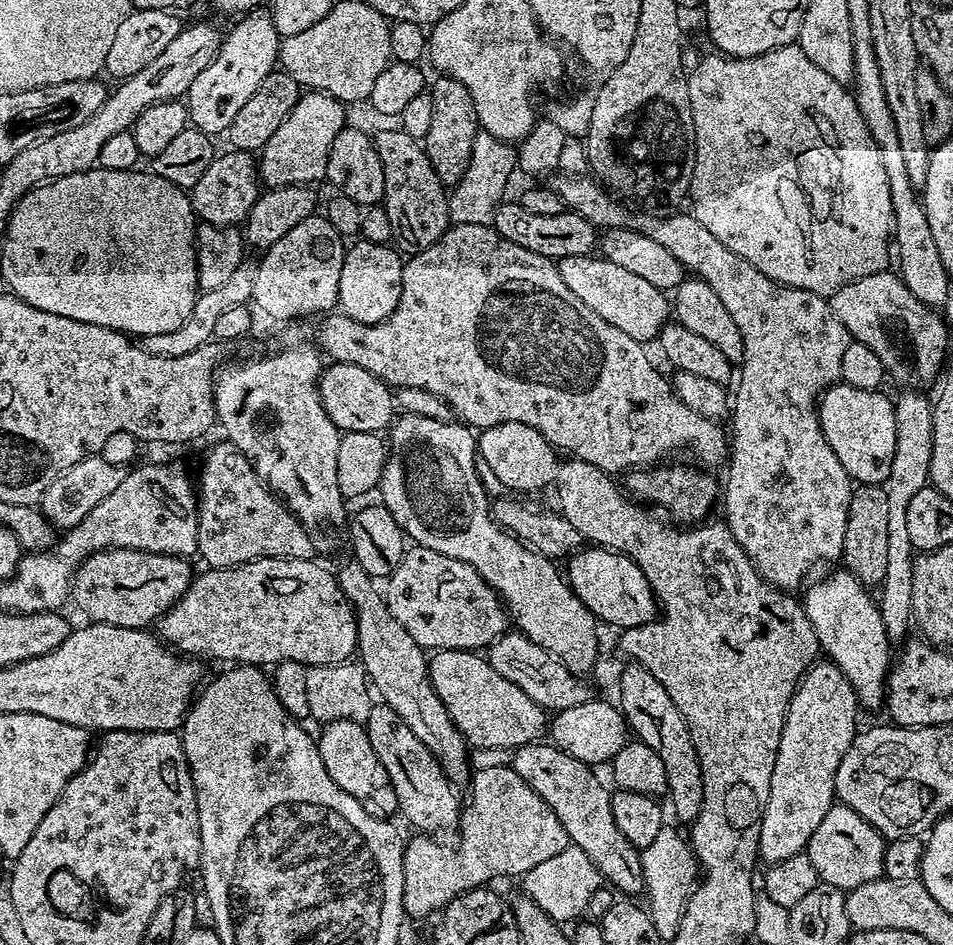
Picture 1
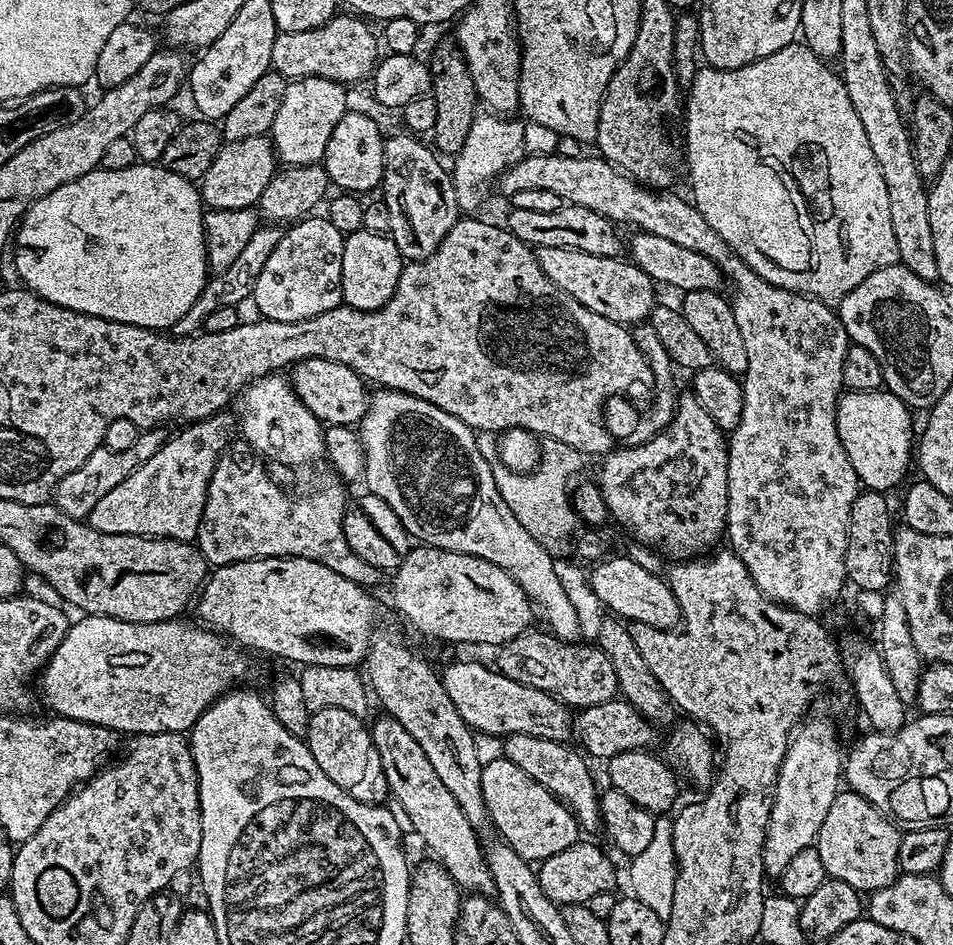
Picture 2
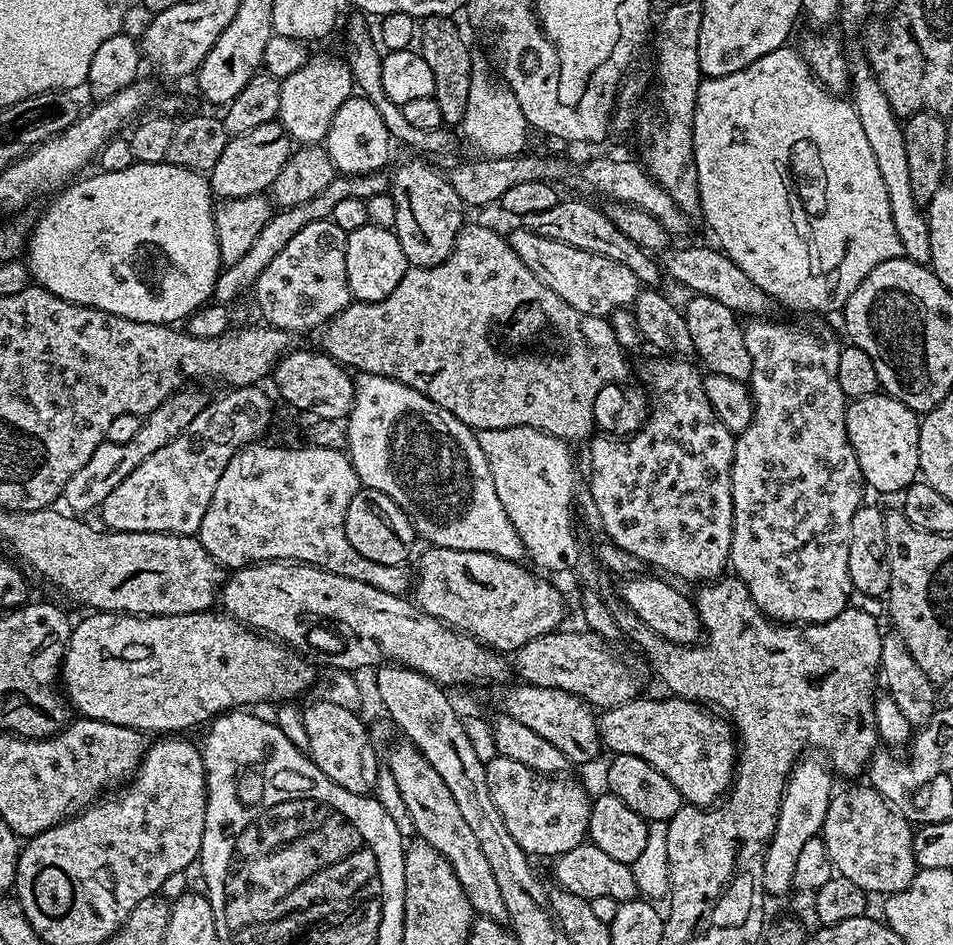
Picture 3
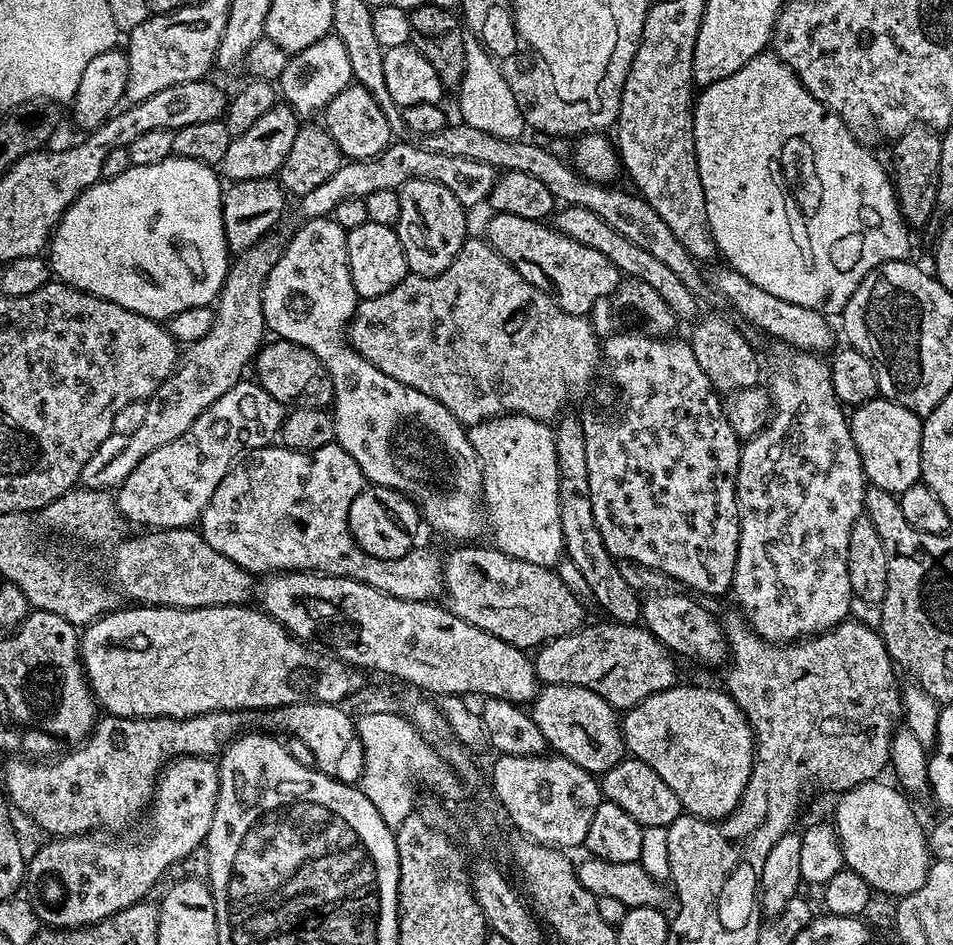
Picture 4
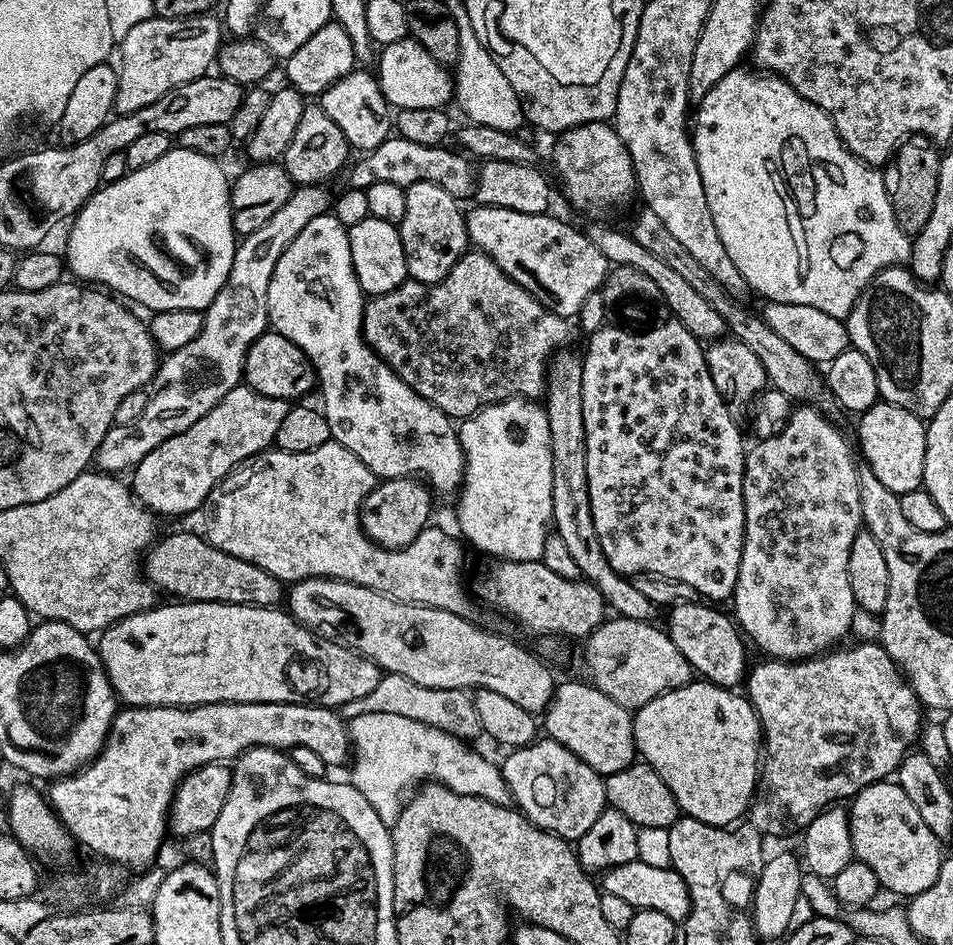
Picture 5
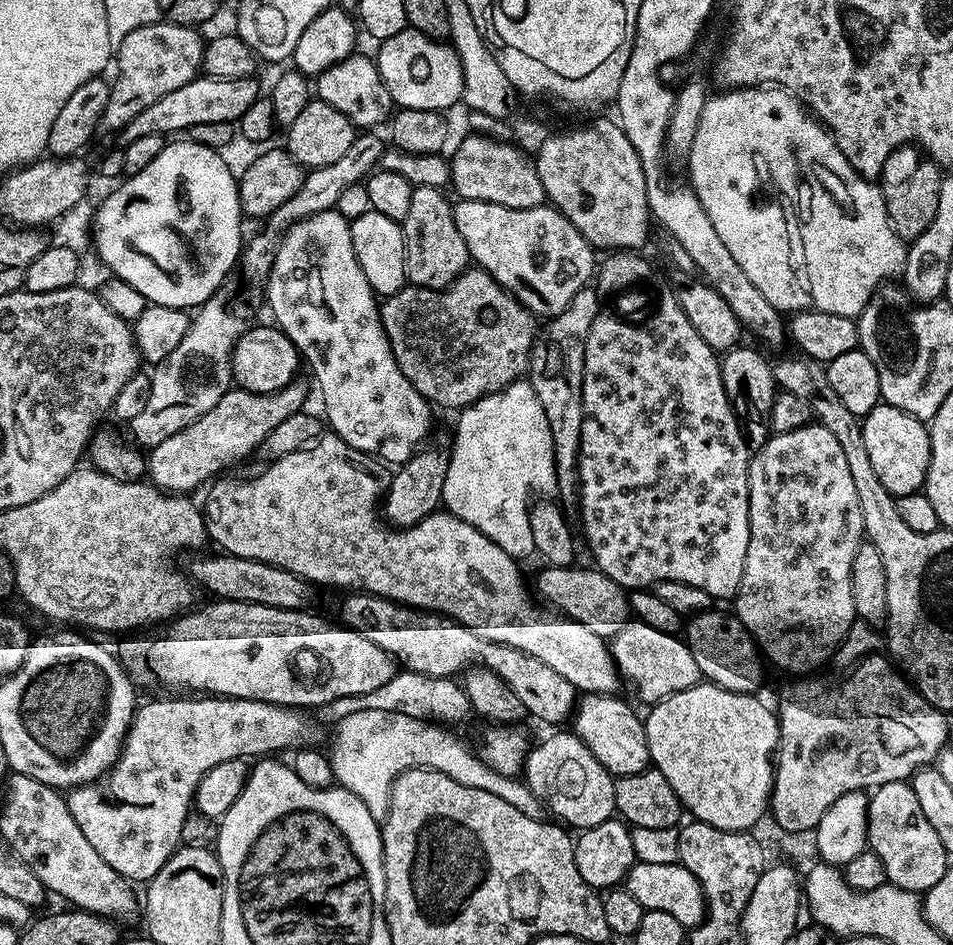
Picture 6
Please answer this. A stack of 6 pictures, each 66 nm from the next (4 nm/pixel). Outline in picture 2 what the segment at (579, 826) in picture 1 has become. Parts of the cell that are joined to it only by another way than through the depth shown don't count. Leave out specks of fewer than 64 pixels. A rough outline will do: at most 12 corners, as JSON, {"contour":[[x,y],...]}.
{"contour":[[505,736],[504,759],[601,827],[600,792],[575,747]]}

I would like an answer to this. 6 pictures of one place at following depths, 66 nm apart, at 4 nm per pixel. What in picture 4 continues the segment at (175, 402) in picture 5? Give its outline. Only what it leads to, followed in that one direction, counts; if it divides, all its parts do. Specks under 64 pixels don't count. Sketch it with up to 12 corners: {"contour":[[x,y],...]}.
{"contour":[[281,249],[239,253],[210,334],[187,345],[132,434],[82,466],[116,490],[241,383],[266,340],[264,283]]}

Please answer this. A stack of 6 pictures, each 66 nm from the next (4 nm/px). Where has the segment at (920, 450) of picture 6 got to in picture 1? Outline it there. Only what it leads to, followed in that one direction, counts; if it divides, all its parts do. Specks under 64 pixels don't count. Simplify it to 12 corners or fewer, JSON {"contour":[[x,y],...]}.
{"contour":[[837,382],[820,424],[857,485],[883,485],[896,450],[896,405]]}

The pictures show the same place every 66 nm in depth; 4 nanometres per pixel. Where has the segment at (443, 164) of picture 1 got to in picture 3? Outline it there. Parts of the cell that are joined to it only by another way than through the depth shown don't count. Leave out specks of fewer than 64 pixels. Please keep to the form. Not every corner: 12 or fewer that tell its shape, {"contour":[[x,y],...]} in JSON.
{"contour":[[425,16],[418,51],[444,124],[466,114],[474,53],[451,16]]}

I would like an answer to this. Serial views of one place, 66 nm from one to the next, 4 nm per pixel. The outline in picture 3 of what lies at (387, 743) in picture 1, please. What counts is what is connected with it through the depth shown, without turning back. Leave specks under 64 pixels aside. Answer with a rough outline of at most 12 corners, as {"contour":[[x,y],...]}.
{"contour":[[415,746],[386,770],[415,835],[450,862],[473,913],[507,921],[506,902],[438,770]]}

